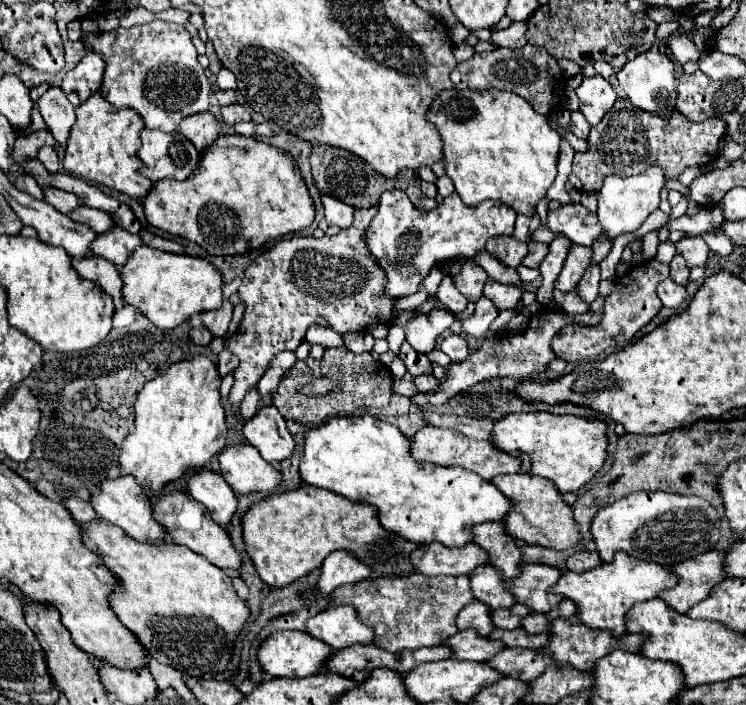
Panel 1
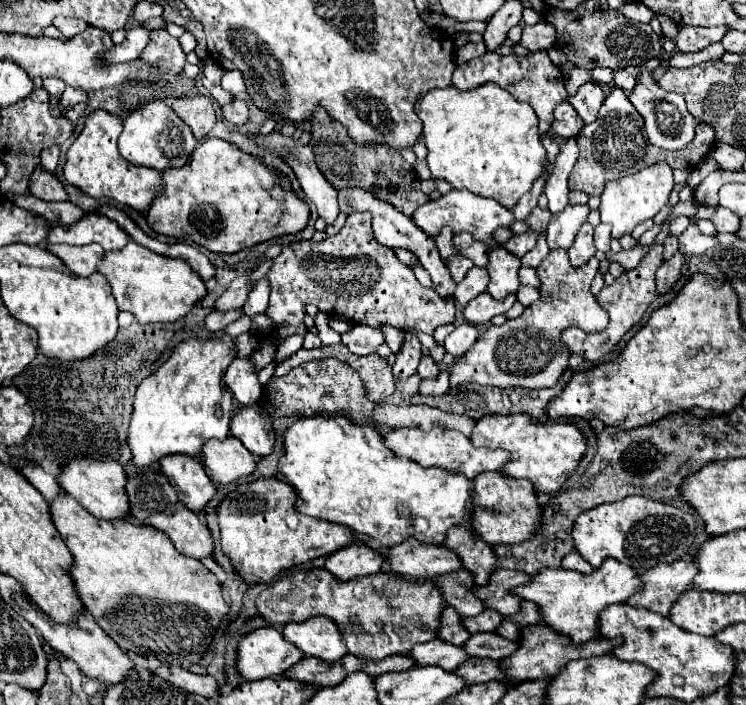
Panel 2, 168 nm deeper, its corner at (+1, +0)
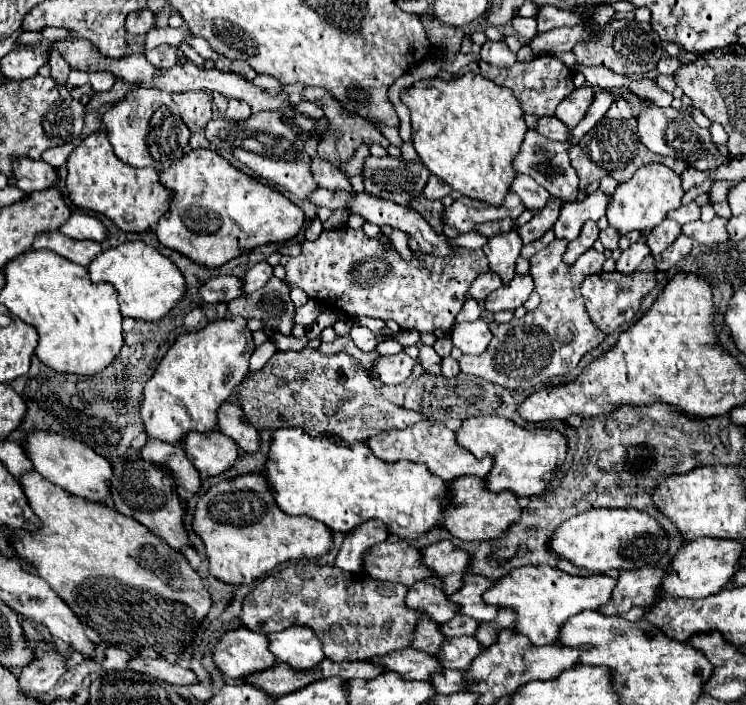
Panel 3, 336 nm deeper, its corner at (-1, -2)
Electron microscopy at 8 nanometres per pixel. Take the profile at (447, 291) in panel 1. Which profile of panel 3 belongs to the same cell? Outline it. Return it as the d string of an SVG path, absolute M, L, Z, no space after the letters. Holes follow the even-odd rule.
M318 154L312 156L312 174L314 174L316 184L322 188L352 192L348 178L344 174L340 174L338 168L330 166L330 162L324 162L322 158L318 158Z

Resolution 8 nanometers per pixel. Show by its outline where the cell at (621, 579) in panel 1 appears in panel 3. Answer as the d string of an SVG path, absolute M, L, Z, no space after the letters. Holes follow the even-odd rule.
M520 566L510 574L496 580L482 598L492 606L512 608L516 612L514 632L524 634L536 646L558 644L560 624L570 616L584 610L598 610L598 606L610 600L612 588L616 586L614 576L592 574L592 576L570 576L552 566Z

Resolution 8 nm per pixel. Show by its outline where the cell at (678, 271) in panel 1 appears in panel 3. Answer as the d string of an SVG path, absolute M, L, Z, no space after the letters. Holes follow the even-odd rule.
M666 218L660 226L656 226L656 228L650 230L650 234L648 234L648 238L646 238L646 246L650 248L650 252L652 252L654 256L656 256L656 254L662 254L662 250L666 250L666 248L678 238L678 234L682 232L680 228L682 228L682 226L680 226L678 222Z

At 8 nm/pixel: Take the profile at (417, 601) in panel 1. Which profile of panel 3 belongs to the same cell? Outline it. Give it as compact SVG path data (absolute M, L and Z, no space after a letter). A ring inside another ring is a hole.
M292 562L276 574L266 576L256 584L256 588L244 598L240 622L252 632L268 634L280 632L288 626L306 626L318 634L322 642L322 650L328 660L344 662L344 660L370 660L374 656L384 656L392 650L408 648L412 644L412 632L416 620L422 616L418 610L410 610L404 604L408 588L400 582L380 582L360 574L348 574L336 566L316 566Z

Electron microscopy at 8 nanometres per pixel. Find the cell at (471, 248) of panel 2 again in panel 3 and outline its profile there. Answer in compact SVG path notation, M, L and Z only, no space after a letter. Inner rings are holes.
M316 188L314 194L310 194L308 200L310 200L312 204L316 204L316 206L324 206L324 208L330 208L330 210L346 210L348 214L358 214L358 216L362 216L366 222L376 224L376 226L392 226L392 228L398 228L398 230L410 234L410 236L418 242L418 246L420 246L420 250L422 250L424 254L438 254L438 256L450 256L450 254L454 254L454 248L450 246L448 238L446 238L444 234L438 236L438 234L424 222L424 218L422 218L414 208L410 208L410 206L400 206L400 204L394 204L394 202L390 202L390 200L378 200L378 198L374 198L374 196L370 196L370 194L364 194L364 192L362 192L362 194L352 194L352 192L326 190L326 188Z

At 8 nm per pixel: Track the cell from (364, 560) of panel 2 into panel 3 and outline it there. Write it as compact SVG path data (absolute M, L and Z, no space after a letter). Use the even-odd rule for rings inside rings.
M370 520L370 522L362 522L362 526L358 526L358 530L352 530L344 542L342 548L336 556L336 566L346 570L346 572L362 572L362 556L368 552L370 546L384 542L388 538L388 530L386 524L378 522L378 520Z

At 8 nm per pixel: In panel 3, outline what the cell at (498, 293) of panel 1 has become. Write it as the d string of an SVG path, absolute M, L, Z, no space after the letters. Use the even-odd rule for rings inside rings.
M516 228L488 238L488 242L482 248L490 262L490 270L498 272L504 284L510 284L510 280L516 274L514 264L516 264L516 258L520 256L520 248L522 248L522 240Z

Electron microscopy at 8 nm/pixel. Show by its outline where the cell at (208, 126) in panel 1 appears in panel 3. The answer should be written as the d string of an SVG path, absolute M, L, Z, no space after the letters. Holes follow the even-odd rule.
M180 92L172 94L172 100L176 102L180 116L190 132L202 130L212 118L212 100L208 92Z

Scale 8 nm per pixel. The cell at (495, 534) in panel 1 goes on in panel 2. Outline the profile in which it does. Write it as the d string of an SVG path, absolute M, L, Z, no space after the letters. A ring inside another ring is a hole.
M454 526L448 530L448 538L444 542L446 548L458 552L464 562L464 568L474 574L474 582L478 586L488 584L488 576L492 576L498 560L494 548L480 540L476 532L466 526Z

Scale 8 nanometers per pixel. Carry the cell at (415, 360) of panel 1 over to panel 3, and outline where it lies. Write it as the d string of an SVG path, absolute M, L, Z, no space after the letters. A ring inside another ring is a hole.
M400 352L396 356L382 356L374 364L372 376L378 378L382 384L400 384L410 376L414 364L416 360L412 360L406 352Z

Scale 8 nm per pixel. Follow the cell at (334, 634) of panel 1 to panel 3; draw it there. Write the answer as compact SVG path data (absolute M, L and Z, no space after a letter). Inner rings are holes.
M290 626L288 630L268 634L268 646L278 662L294 670L312 670L324 660L322 642L304 626Z

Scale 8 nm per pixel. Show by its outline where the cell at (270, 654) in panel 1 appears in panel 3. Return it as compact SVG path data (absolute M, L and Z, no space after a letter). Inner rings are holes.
M248 628L224 632L212 648L212 660L216 668L232 680L262 672L274 664L274 656L268 650L268 638L250 632Z

